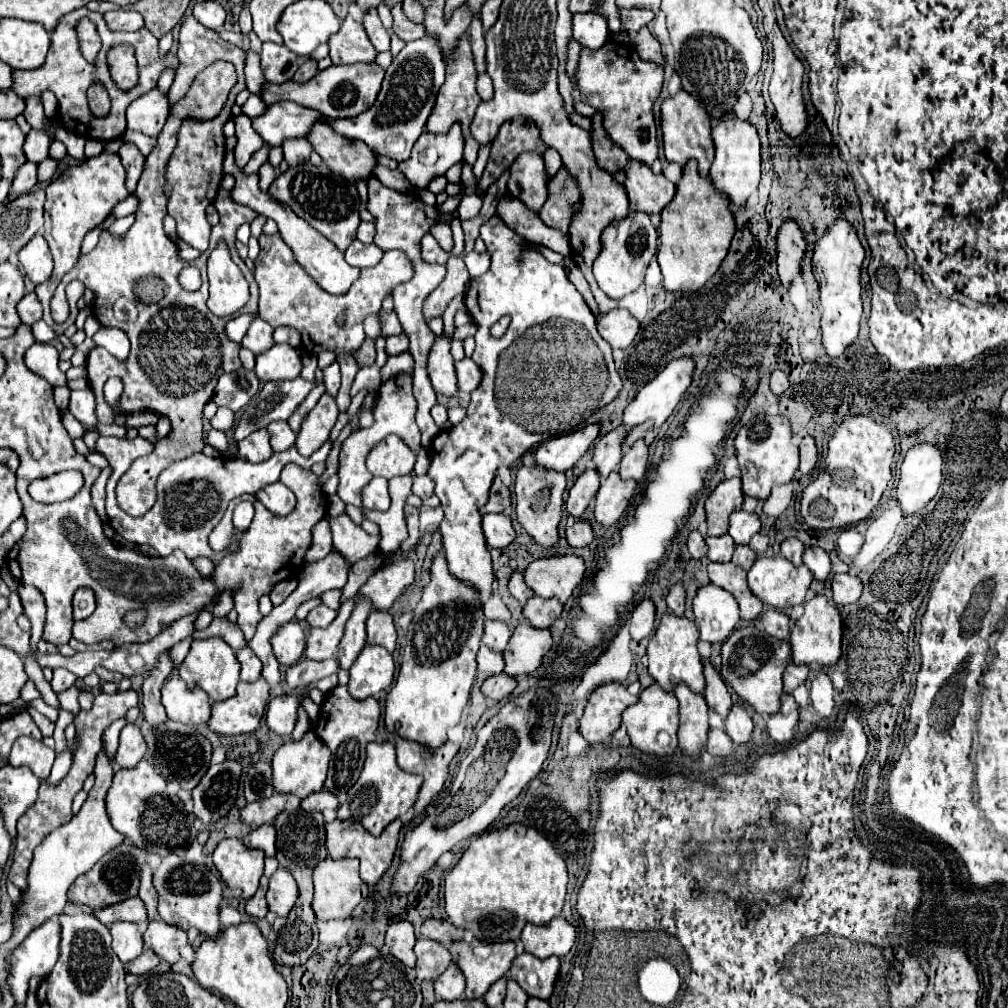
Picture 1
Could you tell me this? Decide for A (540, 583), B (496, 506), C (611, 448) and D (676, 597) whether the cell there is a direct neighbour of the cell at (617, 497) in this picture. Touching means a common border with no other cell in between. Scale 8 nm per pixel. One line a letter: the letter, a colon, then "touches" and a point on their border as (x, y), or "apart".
A: apart
B: apart
C: touches (609, 474)
D: apart

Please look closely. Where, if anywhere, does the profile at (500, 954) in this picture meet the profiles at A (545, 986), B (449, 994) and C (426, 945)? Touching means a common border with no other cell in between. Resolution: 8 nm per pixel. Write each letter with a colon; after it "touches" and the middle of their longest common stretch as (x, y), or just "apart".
A: touches (511, 964)
B: touches (462, 975)
C: touches (449, 954)

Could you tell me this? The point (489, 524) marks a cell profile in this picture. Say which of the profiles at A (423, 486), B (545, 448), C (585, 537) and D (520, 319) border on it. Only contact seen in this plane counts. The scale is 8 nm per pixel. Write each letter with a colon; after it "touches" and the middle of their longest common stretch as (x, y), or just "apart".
A: apart
B: apart
C: apart
D: touches (483, 533)

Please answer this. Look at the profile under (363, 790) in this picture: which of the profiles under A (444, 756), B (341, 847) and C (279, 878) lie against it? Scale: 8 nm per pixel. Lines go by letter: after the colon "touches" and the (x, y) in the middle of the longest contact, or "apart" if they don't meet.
A: touches (408, 772)
B: touches (366, 828)
C: apart

